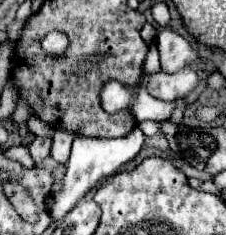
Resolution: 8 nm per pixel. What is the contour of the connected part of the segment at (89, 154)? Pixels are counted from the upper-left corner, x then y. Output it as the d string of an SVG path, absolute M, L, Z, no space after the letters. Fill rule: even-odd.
M135 127L127 137L121 139L109 139L109 137L81 137L77 135L73 139L73 149L71 149L71 159L67 163L67 175L63 181L63 189L59 193L53 193L47 201L47 207L53 215L53 219L63 219L67 211L71 211L77 201L81 201L87 191L97 185L103 177L113 175L121 165L125 165L127 161L135 159L135 155L141 151L145 141L145 135L141 133L139 127Z

